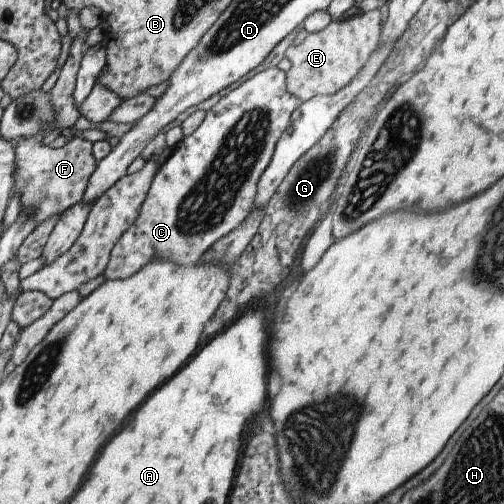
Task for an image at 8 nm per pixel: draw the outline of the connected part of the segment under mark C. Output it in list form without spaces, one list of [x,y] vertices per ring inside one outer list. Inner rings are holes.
[[[277,66],[254,74],[226,96],[219,97],[200,126],[185,136],[159,166],[136,222],[124,231],[111,250],[103,272],[106,280],[127,279],[151,261],[172,261],[183,267],[196,265],[217,240],[238,228],[254,208],[259,178],[300,103],[287,89],[287,73]]]

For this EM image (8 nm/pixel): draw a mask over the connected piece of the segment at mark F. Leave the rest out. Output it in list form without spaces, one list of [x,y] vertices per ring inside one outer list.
[[[38,131],[29,137],[14,140],[15,171],[14,196],[21,195],[22,210],[31,211],[31,216],[38,226],[46,218],[60,218],[64,211],[81,202],[89,178],[97,167],[93,155],[93,143],[77,136],[61,147],[46,145],[42,141],[44,131]]]

